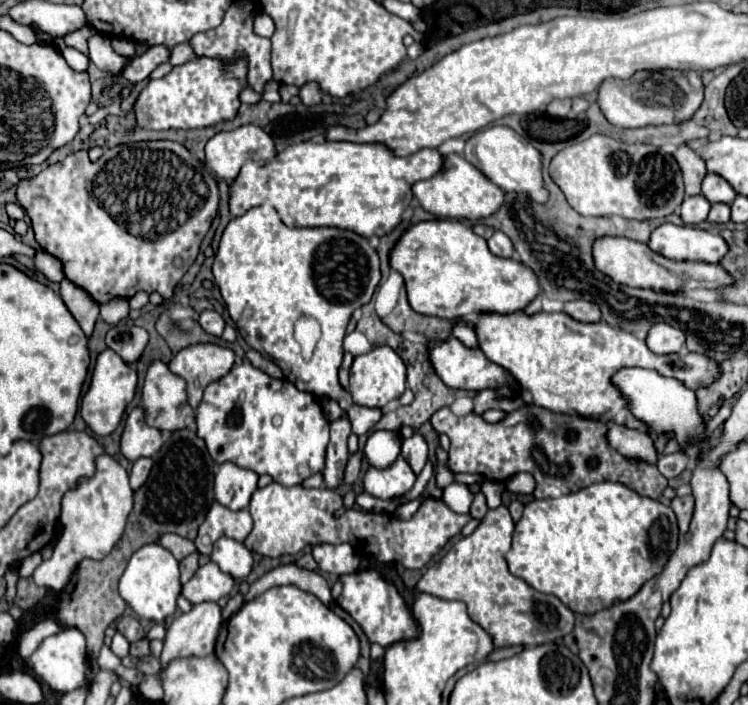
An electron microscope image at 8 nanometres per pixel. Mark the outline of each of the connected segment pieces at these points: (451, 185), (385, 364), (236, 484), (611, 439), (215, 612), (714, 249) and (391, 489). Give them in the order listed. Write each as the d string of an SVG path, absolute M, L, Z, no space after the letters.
M446 155L444 161L450 161L450 165L446 163L444 169L438 171L432 179L418 181L412 187L414 197L426 211L442 219L478 221L486 219L488 215L494 215L500 209L500 203L504 203L504 191L496 187L492 181L488 181L482 171L478 171L472 163L468 163L460 155Z
M382 345L354 359L352 369L350 369L350 393L356 405L382 409L392 399L398 399L404 393L404 389L406 389L406 365L394 349Z
M220 463L214 475L214 497L232 511L246 509L252 493L258 489L258 475L234 463Z
M608 421L606 427L608 427L608 431L606 431L608 445L614 447L616 451L620 451L620 455L636 457L636 459L642 459L652 465L656 463L658 453L654 449L654 441L650 435L624 427L624 425L618 425L614 421Z
M212 601L198 603L192 611L176 617L166 633L164 651L160 657L162 667L176 657L204 657L214 653L222 621L222 609Z
M664 223L658 229L652 231L650 241L648 241L650 249L668 257L668 259L676 259L676 261L702 261L702 263L720 263L720 259L724 259L724 255L728 253L728 243L718 235L718 233L708 233L690 225L672 225L672 223Z
M398 457L390 467L378 469L370 467L364 473L364 491L378 499L394 499L412 489L416 475L408 463Z

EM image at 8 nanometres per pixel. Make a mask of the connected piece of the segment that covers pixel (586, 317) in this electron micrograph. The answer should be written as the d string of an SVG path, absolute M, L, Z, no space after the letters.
M568 301L564 305L564 309L570 317L574 317L576 321L582 321L582 323L594 323L594 321L600 321L600 317L602 317L600 307L596 307L596 303L592 303L592 301Z

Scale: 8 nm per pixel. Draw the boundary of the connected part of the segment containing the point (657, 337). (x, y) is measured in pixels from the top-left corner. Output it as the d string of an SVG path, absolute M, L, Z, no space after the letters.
M654 323L648 331L648 337L646 337L648 347L660 355L678 353L682 349L684 341L686 341L684 333L668 323Z

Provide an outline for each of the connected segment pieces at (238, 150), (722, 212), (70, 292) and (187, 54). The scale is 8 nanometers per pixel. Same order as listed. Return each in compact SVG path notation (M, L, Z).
M242 125L234 131L218 133L206 143L206 165L216 179L226 183L236 179L244 163L274 157L274 141L258 125Z
M714 203L708 215L708 221L712 223L728 223L730 221L730 205L726 203Z
M62 279L60 283L60 297L66 303L68 311L74 315L74 319L78 321L78 325L82 327L82 331L90 337L94 331L94 323L98 319L100 305L82 287L74 285L68 279Z
M182 43L182 45L176 45L174 49L172 49L172 53L170 53L170 63L172 65L182 65L182 63L186 63L188 59L194 59L196 55L194 55L194 51L192 51L192 47L188 45L188 43Z

